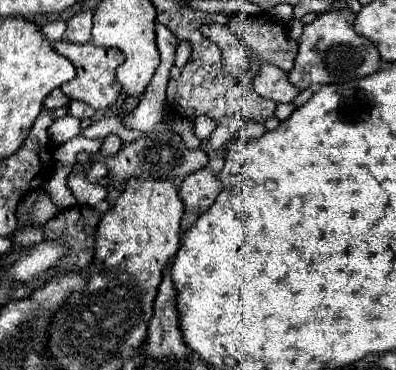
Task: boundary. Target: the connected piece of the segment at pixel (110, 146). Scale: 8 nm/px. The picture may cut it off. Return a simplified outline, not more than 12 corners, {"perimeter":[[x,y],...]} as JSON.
{"perimeter":[[106,136],[102,154],[112,156],[122,146],[120,136]]}

